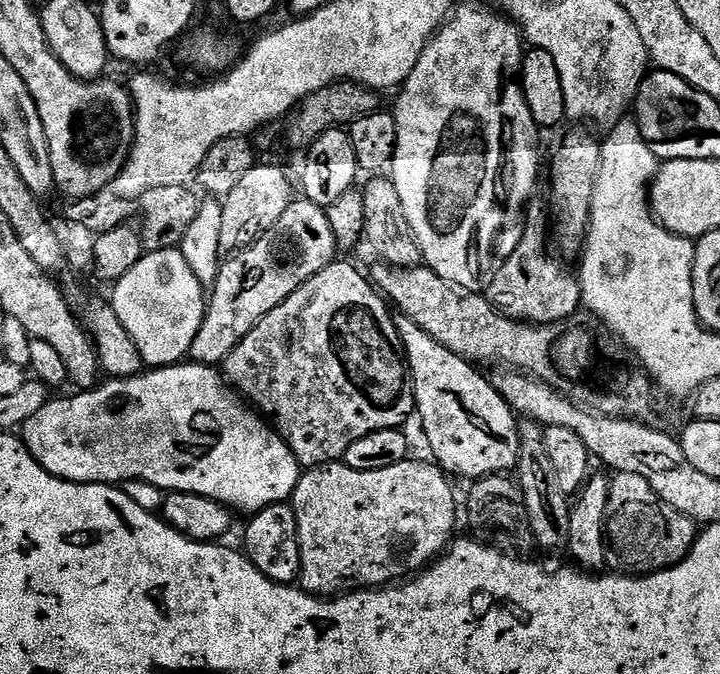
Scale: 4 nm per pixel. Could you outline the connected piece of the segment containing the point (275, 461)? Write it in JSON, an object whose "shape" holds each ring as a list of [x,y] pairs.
{"shape":[[[181,362],[169,364],[167,368],[143,370],[136,376],[105,380],[93,391],[80,390],[76,392],[77,396],[64,396],[61,400],[49,399],[48,404],[42,406],[42,410],[38,410],[38,414],[34,414],[23,424],[22,439],[24,445],[30,450],[32,457],[52,476],[57,476],[63,480],[73,480],[75,484],[110,484],[113,486],[123,485],[130,480],[145,480],[147,484],[153,484],[154,487],[165,493],[193,492],[199,496],[217,500],[220,504],[224,504],[237,513],[248,512],[247,514],[261,512],[262,509],[271,504],[285,503],[291,497],[292,491],[298,486],[302,469],[295,454],[290,450],[290,446],[284,441],[284,437],[276,431],[271,423],[266,422],[265,417],[259,411],[249,407],[233,391],[227,379],[215,367],[207,364]]]}

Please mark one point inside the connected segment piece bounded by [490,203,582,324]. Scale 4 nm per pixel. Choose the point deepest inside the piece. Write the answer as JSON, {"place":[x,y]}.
{"place":[535,289]}

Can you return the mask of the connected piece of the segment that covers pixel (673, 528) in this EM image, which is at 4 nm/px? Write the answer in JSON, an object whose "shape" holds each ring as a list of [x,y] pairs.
{"shape":[[[617,472],[611,477],[610,502],[608,503],[608,523],[606,539],[610,545],[610,556],[621,564],[628,574],[647,574],[673,568],[688,556],[698,535],[695,520],[674,510],[662,502],[646,478],[636,474]]]}

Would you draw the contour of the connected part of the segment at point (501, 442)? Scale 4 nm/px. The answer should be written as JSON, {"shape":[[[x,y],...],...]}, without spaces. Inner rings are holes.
{"shape":[[[397,315],[395,322],[404,352],[408,355],[412,381],[416,384],[418,420],[420,416],[424,423],[424,436],[432,447],[431,459],[453,477],[479,478],[511,473],[520,460],[520,426],[516,412],[504,401],[493,381],[488,376],[484,377],[479,367],[473,366],[458,354],[446,350],[446,346],[442,346],[434,338],[430,338],[430,334],[426,334],[422,326],[410,322],[410,318]]]}

